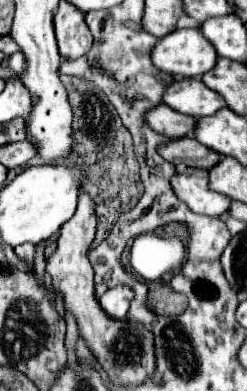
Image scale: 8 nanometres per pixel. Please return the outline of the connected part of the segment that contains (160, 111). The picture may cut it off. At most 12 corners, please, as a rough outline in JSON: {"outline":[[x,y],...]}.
{"outline":[[160,103],[144,121],[168,139],[194,131],[194,117]]}

